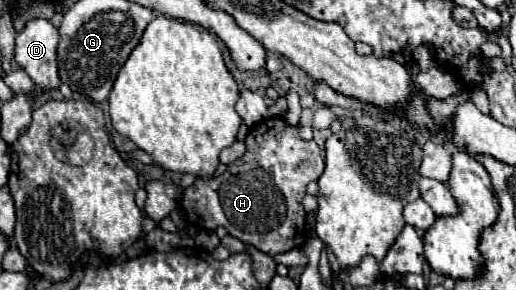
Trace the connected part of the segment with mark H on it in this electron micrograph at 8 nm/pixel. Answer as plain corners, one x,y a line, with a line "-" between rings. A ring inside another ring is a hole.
279,117
267,119
259,123
257,127
253,127
249,135
245,137
245,145
247,145
247,153
241,159
237,159
233,165
229,165
223,175
209,177
209,179
197,177
195,183
185,189
183,199
181,199
181,207
185,215
189,217
189,221
209,231
221,225
227,229
231,237
237,237
243,243
249,243
267,255
285,253
303,245
305,243
305,233
303,233
305,209
301,201
305,197
305,187
311,181
317,181
325,169
321,149
317,147
315,141
301,139
297,125
289,125
287,121

